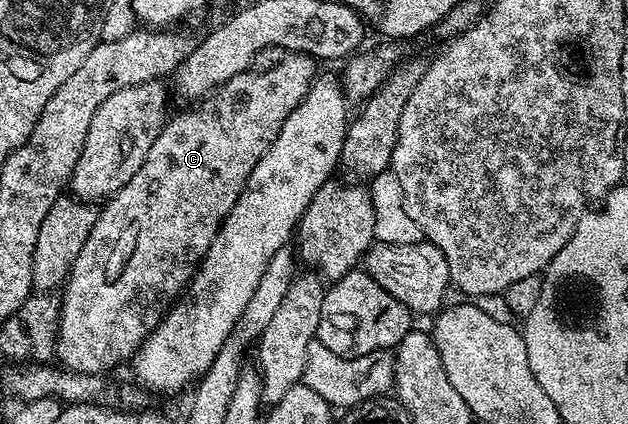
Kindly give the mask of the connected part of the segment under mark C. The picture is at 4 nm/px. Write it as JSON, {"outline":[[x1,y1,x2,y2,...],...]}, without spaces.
{"outline":[[287,54,279,64,272,66,272,70,267,72,247,70,236,74,236,78,228,78,228,82,224,82,214,89,206,99,197,101,191,107,194,108,191,112,182,112,179,116,171,115,167,119,162,133,158,135,156,142,152,142,152,150,148,150,148,158,144,162,144,166,140,166,140,170,136,170,136,174,132,174,132,178,128,178,124,187,105,201,106,209,103,207,99,211,96,226,92,226,92,234,88,234,88,242,84,242,84,250,80,250,80,258,76,258,64,285,66,293,62,292,60,296,62,313,58,323,58,341,54,347,57,363,63,369,87,374,106,374,109,368,114,368,117,364,124,363,125,360,127,363,137,352,138,347,149,338,150,333,162,321,162,317,169,312,171,304,178,299,180,293,190,283,190,279,198,270,198,265,208,254,220,226,226,221,226,216,232,210,232,206,236,206,252,170,256,170,256,162,260,162,260,158,266,153,268,146,272,146,272,142,276,142,288,114,292,114,292,110,296,110,296,106,300,106,300,102,308,94,308,90,314,85,316,79,314,67,316,67,316,61,313,56]]}

